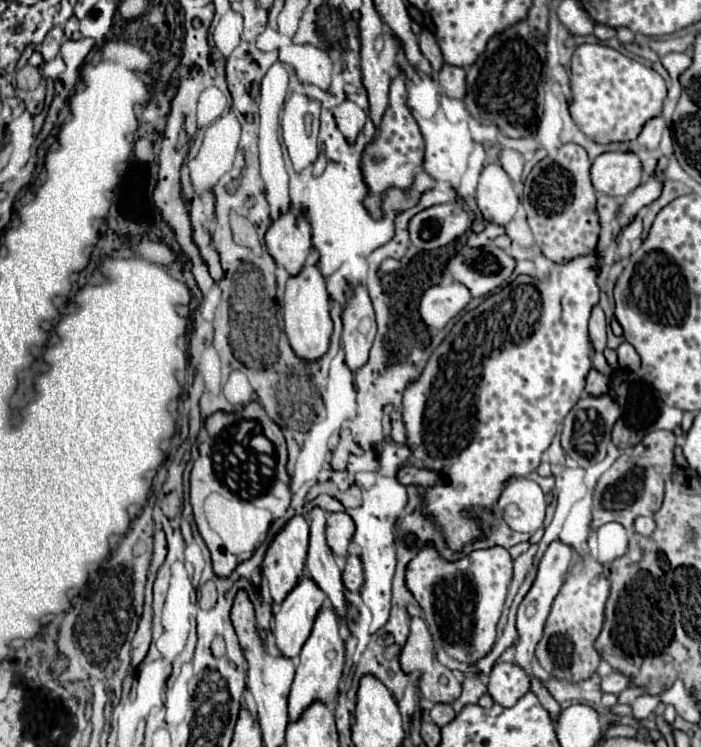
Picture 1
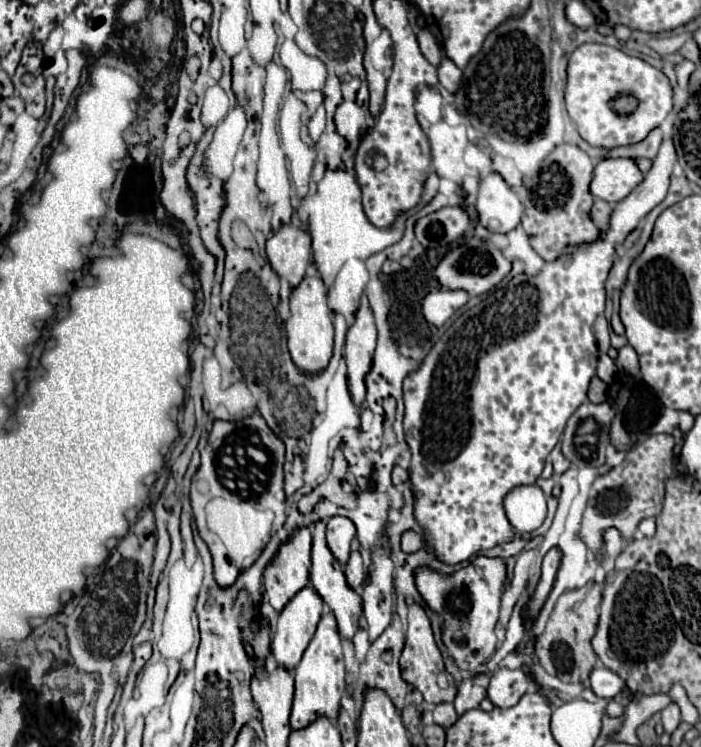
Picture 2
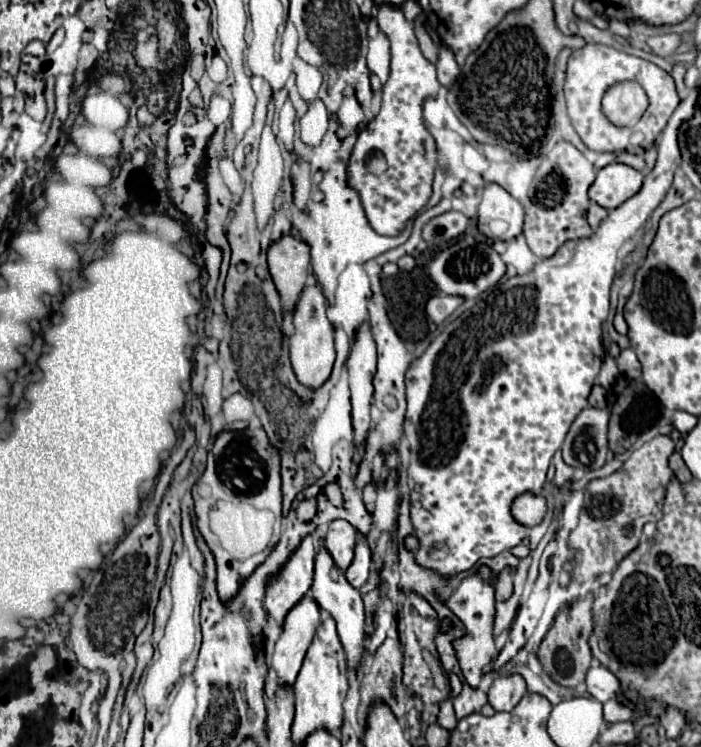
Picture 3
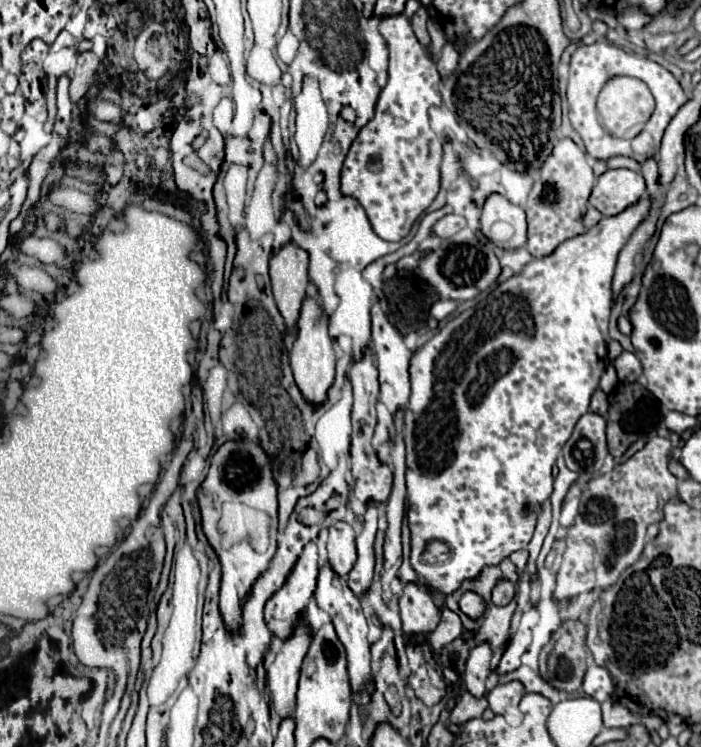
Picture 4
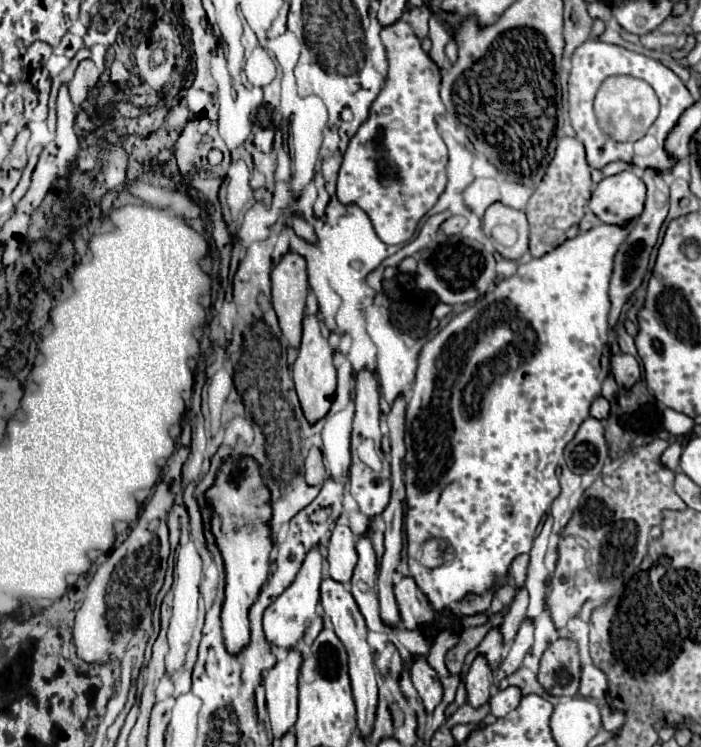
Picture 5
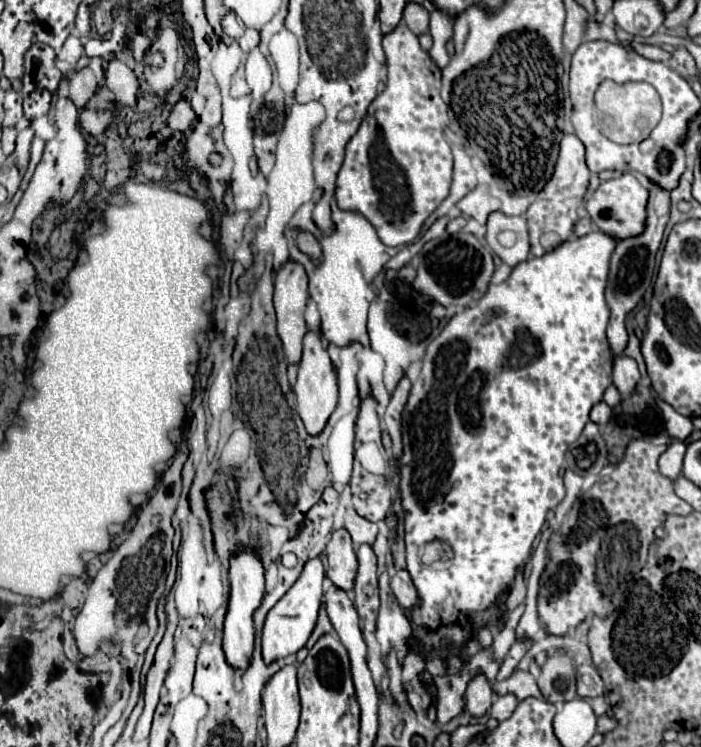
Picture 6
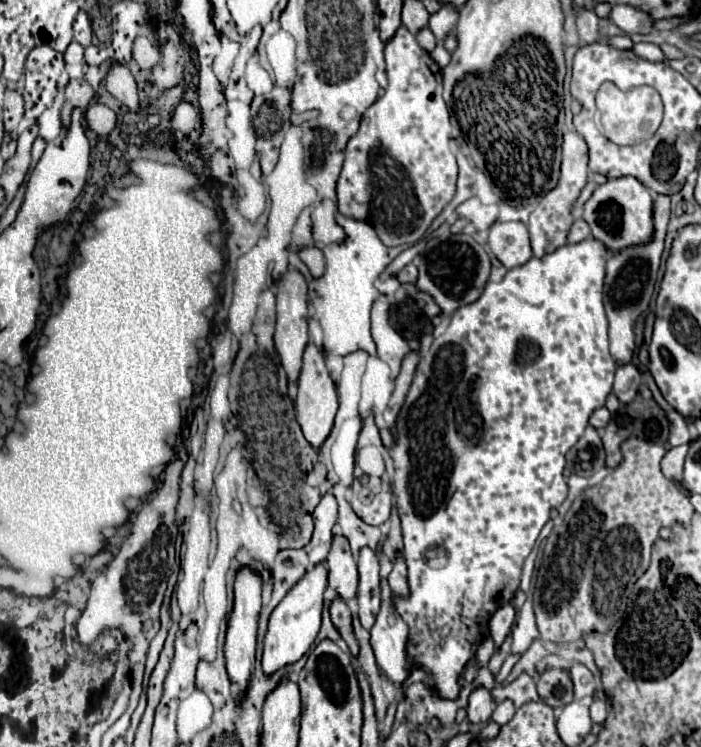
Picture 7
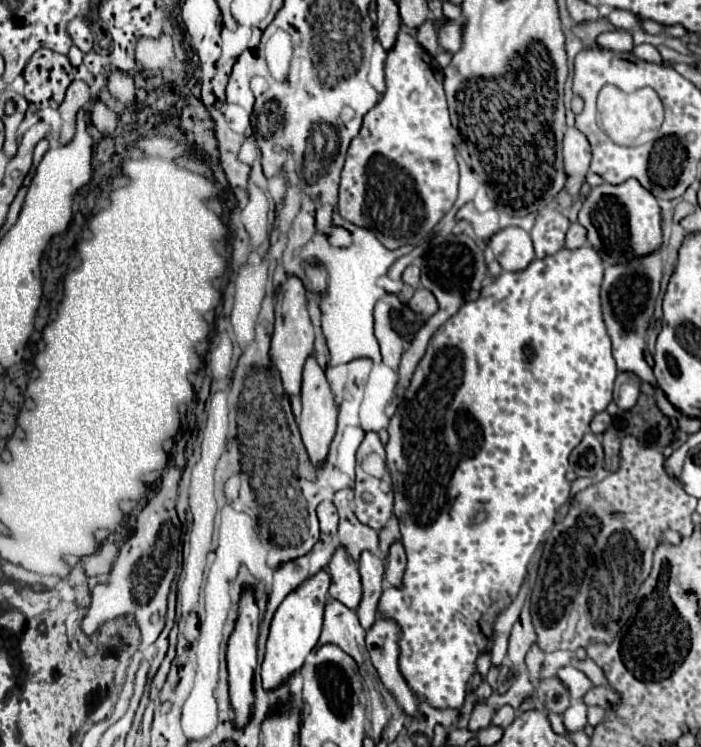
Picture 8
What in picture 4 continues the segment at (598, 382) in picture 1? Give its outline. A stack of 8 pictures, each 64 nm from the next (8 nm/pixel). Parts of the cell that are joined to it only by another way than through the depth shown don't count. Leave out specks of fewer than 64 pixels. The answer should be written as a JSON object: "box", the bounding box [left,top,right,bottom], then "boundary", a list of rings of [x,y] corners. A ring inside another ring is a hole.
{"box":[590,390,608,416],"boundary":[[[596,390],[594,396],[592,396],[592,404],[590,404],[590,410],[604,416],[608,412],[608,400],[606,400],[606,394],[602,390]]]}

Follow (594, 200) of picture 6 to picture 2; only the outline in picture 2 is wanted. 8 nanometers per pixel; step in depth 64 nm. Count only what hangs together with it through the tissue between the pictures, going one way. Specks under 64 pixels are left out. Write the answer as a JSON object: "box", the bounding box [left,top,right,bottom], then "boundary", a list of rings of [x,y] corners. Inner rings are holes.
{"box":[590,158,642,204],"boundary":[[[632,158],[602,160],[594,170],[594,180],[590,184],[592,196],[616,204],[624,200],[642,182],[642,172]]]}

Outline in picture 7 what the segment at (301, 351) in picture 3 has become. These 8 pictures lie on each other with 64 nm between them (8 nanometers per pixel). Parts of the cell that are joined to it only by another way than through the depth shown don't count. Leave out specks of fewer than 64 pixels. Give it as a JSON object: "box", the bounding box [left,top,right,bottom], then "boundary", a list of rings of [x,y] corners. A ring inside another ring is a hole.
{"box":[296,344,338,450],"boundary":[[[308,344],[304,352],[304,366],[298,378],[298,400],[296,400],[296,412],[298,412],[298,424],[302,426],[304,438],[314,450],[320,450],[330,436],[334,428],[334,416],[338,412],[338,394],[336,386],[326,370],[326,358],[322,352],[314,348],[314,344]]]}

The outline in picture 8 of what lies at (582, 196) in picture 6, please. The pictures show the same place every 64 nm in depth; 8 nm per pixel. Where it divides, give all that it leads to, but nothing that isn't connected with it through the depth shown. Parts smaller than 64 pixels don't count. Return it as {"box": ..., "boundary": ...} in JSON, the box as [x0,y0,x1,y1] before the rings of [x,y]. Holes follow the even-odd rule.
{"box":[530,128,590,258],"boundary":[[[568,128],[564,132],[564,166],[568,174],[566,190],[576,196],[580,186],[584,184],[584,176],[590,166],[590,144],[588,138],[578,128]],[[556,204],[544,208],[538,214],[536,224],[530,232],[532,242],[534,242],[534,250],[536,250],[536,258],[552,256],[560,248],[564,248],[564,236],[566,236],[568,228],[570,228],[570,222],[564,214],[558,214]]]}

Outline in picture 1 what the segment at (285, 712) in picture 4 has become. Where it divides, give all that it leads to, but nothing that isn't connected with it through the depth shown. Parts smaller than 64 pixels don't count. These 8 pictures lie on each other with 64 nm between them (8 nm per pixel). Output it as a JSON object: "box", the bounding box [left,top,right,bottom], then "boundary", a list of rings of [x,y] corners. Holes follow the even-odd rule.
{"box":[274,576,324,658],"boundary":[[[302,576],[298,586],[286,596],[278,614],[274,616],[274,636],[276,648],[282,656],[296,658],[308,632],[312,632],[312,620],[324,604],[324,592],[308,578]]]}

